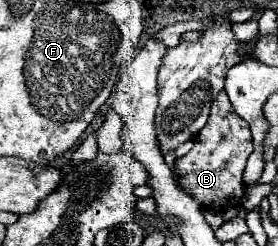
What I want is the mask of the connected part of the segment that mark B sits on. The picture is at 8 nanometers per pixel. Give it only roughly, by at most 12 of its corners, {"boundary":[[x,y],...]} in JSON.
{"boundary":[[222,91],[180,185],[204,209],[242,203],[250,127]]}

